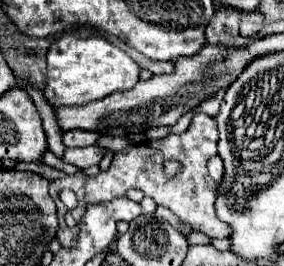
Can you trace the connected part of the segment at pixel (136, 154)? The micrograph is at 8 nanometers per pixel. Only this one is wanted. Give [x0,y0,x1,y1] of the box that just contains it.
[87,112,229,238]

